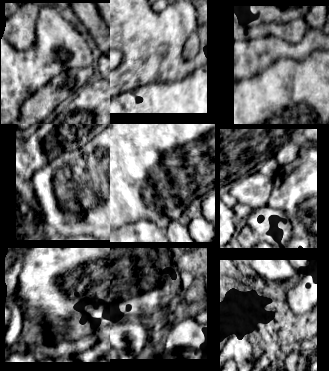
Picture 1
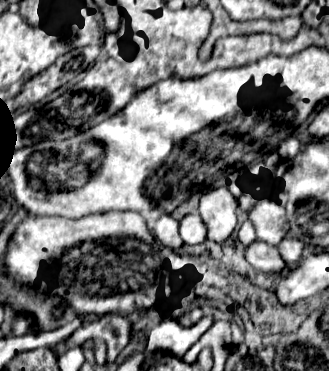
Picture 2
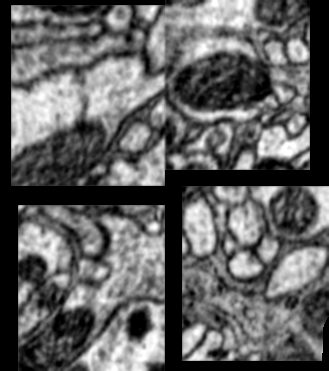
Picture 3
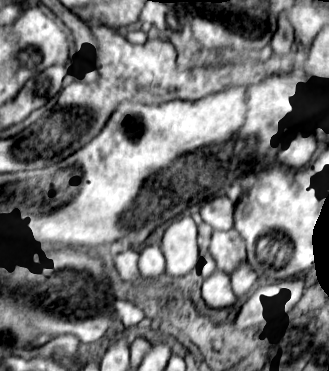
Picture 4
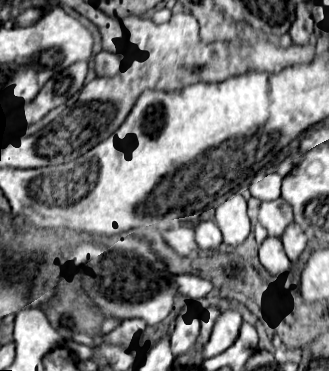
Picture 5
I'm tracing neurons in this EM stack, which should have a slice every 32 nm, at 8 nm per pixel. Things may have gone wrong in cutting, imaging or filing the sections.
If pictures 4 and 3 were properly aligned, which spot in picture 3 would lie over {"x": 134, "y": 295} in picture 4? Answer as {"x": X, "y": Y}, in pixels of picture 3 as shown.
{"x": 285, "y": 76}

